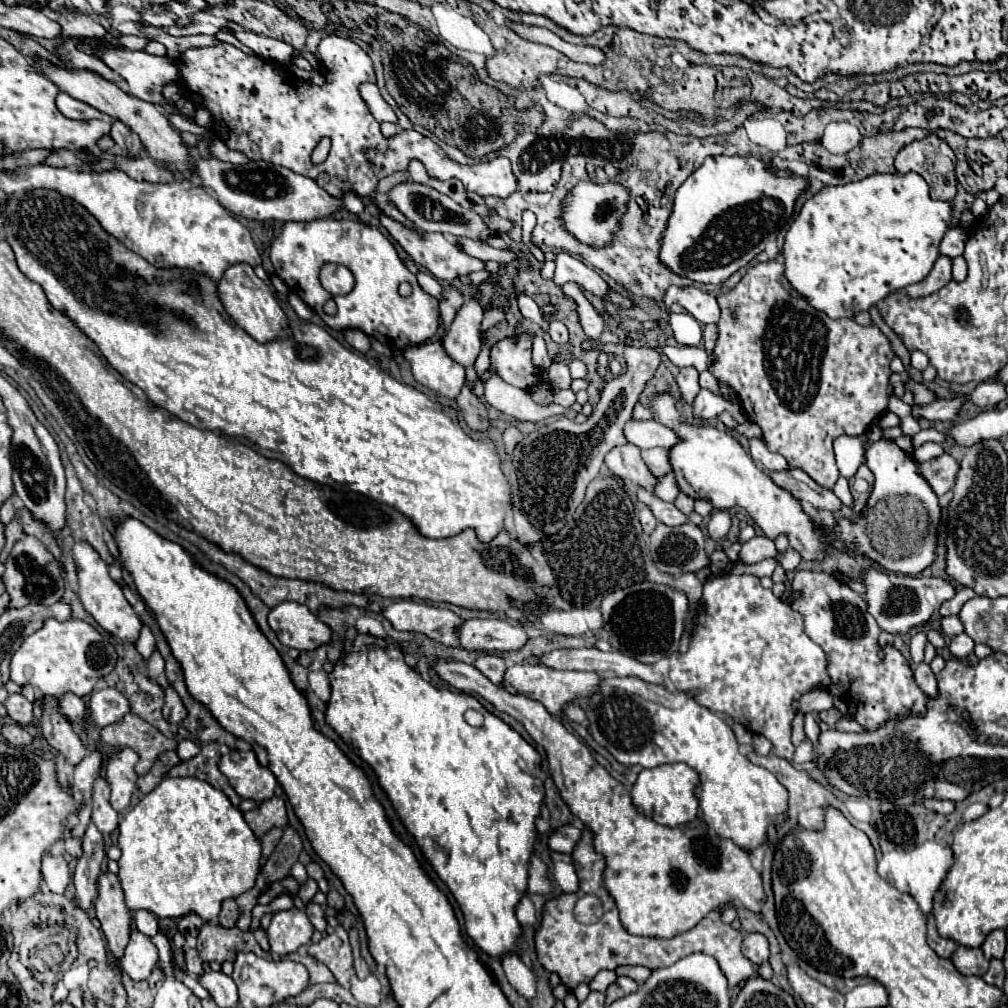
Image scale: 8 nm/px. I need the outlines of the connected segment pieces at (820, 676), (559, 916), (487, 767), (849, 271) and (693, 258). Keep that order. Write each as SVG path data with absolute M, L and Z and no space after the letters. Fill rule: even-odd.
M721 572L717 578L709 578L703 584L703 608L695 616L695 628L691 636L689 650L685 654L671 654L669 678L679 690L695 690L699 704L731 716L735 722L761 734L773 742L773 754L791 760L791 720L793 720L793 700L801 698L805 692L815 688L837 690L839 686L831 682L827 674L827 656L809 636L803 632L803 618L787 602L777 598L771 590L759 584L757 576Z
M583 830L583 838L579 840L577 848L573 850L573 864L577 868L579 876L579 892L575 894L561 894L559 898L553 898L545 904L543 908L543 920L541 926L535 934L535 948L539 962L549 970L561 976L561 982L567 984L571 990L577 988L581 982L591 982L593 976L599 970L615 970L617 966L623 964L635 964L635 966L645 966L649 970L661 968L661 966L671 966L677 960L695 954L695 952L705 952L713 956L723 974L729 980L729 986L735 988L741 980L751 978L757 968L751 960L747 960L741 952L741 940L743 934L729 924L721 920L721 912L711 912L707 914L693 930L679 934L677 938L671 940L661 940L661 938L641 938L641 936L631 936L619 920L617 906L609 898L609 892L603 888L603 868L605 868L605 858L601 854L595 854L593 850L593 834L589 830ZM583 894L597 894L605 906L605 914L597 924L581 924L573 918L573 906L577 898Z
M357 634L353 652L343 654L329 680L333 692L325 714L327 724L373 768L379 788L393 804L399 822L415 838L431 868L455 896L475 946L491 958L513 954L521 936L515 906L527 890L529 858L537 840L535 818L541 814L545 798L539 778L541 754L511 726L487 712L473 696L431 686L405 664L401 650L393 644L379 644L369 634ZM467 710L483 714L485 720L479 728L465 722L463 714Z
M915 172L873 174L859 182L827 186L803 204L785 236L785 276L811 306L825 312L829 318L853 318L887 298L891 292L921 282L929 274L939 256L939 244L951 224L951 216L953 204L933 200L929 196L929 184Z
M709 156L681 186L679 190L675 192L675 202L673 202L673 210L671 210L671 216L669 216L669 222L661 234L661 250L659 250L659 258L665 266L669 266L669 270L673 270L675 274L679 276L685 276L693 282L701 282L701 284L723 284L733 272L737 272L739 268L743 268L745 264L749 264L759 252L765 250L767 242L775 240L779 230L789 222L793 210L795 210L795 202L797 198L809 188L809 180L805 176L797 176L797 174L785 174L785 176L779 176L777 170L771 166L769 160L765 158L757 158L757 156Z

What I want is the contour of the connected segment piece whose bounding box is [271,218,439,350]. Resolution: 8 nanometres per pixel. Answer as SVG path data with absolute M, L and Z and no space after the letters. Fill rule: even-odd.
M343 218L287 222L273 242L271 258L277 276L285 280L289 290L311 306L333 330L359 328L385 346L403 350L409 344L421 344L433 338L439 328L437 300L421 290L417 278L399 260L393 244L377 228L371 228L363 222ZM327 262L343 264L355 276L355 288L345 296L337 296L339 310L335 316L323 314L323 304L333 298L333 294L329 294L319 282L319 270ZM401 282L409 282L413 286L413 294L409 298L399 296L397 288Z

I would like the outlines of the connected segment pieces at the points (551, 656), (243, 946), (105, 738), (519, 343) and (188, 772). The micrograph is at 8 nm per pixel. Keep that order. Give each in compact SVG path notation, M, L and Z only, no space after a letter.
M579 648L579 650L553 650L553 652L547 652L543 656L537 658L537 664L543 664L543 666L549 666L549 668L557 668L557 670L585 670L585 672L597 672L597 674L609 674L613 672L615 676L637 676L645 682L653 682L653 684L663 684L663 678L659 674L655 674L651 670L651 666L647 664L641 664L639 660L631 658L631 656L625 656L621 652L601 652L597 648Z
M203 924L199 936L197 936L197 952L203 962L225 962L231 960L239 952L255 952L257 956L267 956L253 932L241 932L239 928L223 928L223 926L211 926Z
M129 712L121 722L115 722L113 726L105 726L101 730L101 742L111 748L117 746L133 748L139 754L139 762L135 770L139 776L151 770L151 766L155 764L161 752L173 750L177 746L177 740L163 736L155 726L135 716L133 712Z
M523 334L521 338L505 338L491 348L491 366L497 374L523 390L533 388L537 382L537 368L531 362L531 338Z
M211 742L207 744L207 758L201 754L197 754L195 758L181 762L179 766L171 768L169 776L195 776L199 780L207 780L209 784L213 784L217 790L225 790L227 798L231 800L233 806L239 806L241 798L239 794L233 790L233 786L229 784L229 780L223 776L223 772L219 770L219 744Z

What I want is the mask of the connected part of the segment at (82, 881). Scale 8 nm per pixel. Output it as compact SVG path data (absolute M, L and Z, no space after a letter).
M89 824L85 838L83 838L83 856L77 860L75 868L75 902L81 910L89 910L97 896L97 878L101 874L101 864L105 858L105 844L103 834Z

